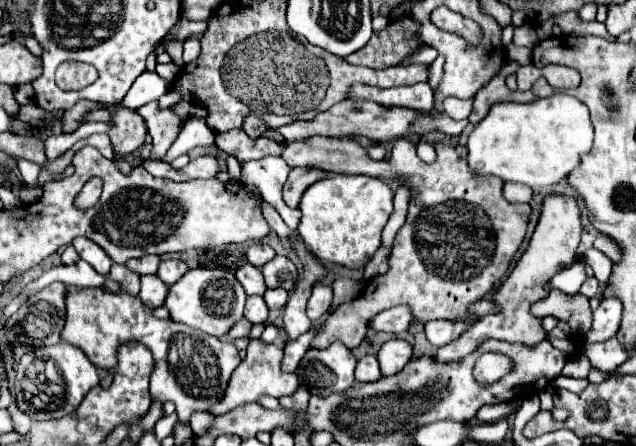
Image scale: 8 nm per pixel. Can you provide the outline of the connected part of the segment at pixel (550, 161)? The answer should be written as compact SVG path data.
M558 93L532 103L496 103L468 137L468 161L480 175L496 175L530 187L552 187L578 167L582 153L592 147L588 107Z

